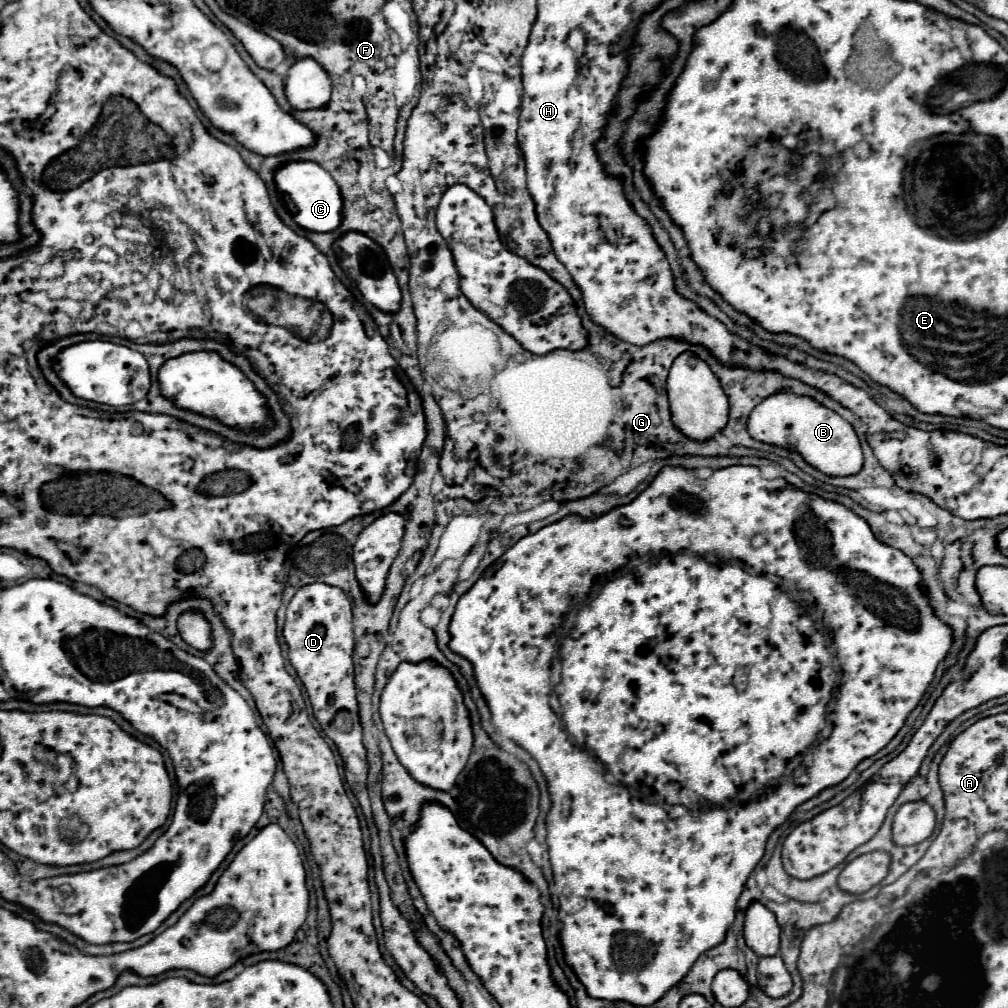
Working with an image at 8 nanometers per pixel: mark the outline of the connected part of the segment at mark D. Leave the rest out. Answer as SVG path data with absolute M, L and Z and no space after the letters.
M328 584L302 586L292 596L286 608L284 640L290 648L290 662L310 696L314 716L320 722L326 736L332 738L332 742L336 744L344 760L344 777L360 802L360 808L368 820L370 830L376 830L372 822L370 798L366 790L368 762L366 762L366 748L362 742L362 728L358 718L352 658L354 634L352 634L350 602L346 602L346 594Z

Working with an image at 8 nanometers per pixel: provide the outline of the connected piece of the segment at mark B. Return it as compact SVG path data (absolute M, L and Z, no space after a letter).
M780 390L764 398L750 412L748 432L752 438L760 442L798 450L810 466L818 468L820 472L828 476L852 476L860 472L862 462L864 462L860 440L852 424L810 396L800 396L794 392Z

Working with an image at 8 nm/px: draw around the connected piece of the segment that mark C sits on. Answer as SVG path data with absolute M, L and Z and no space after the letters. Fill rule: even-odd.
M288 162L274 174L278 192L288 198L294 222L312 232L334 232L342 222L342 196L334 178L316 162Z

